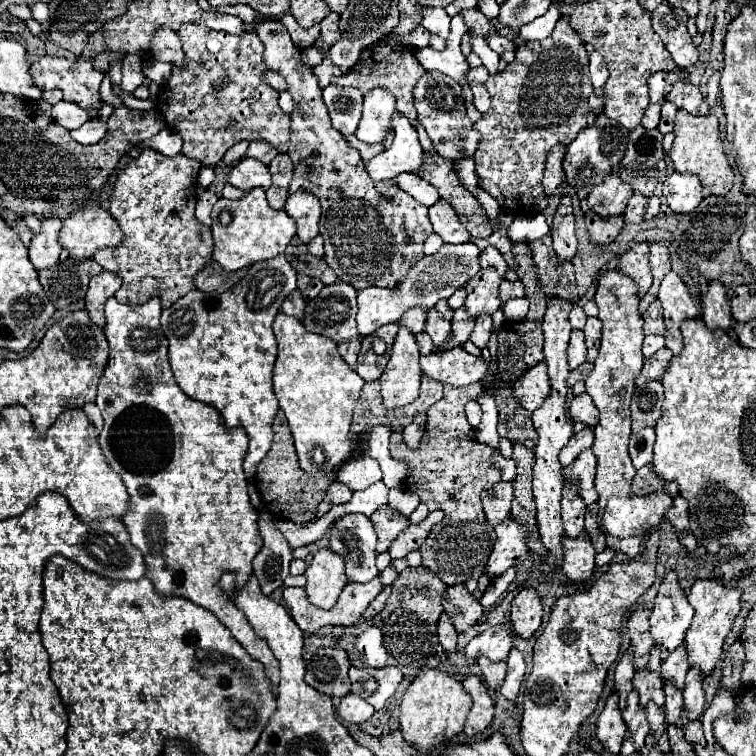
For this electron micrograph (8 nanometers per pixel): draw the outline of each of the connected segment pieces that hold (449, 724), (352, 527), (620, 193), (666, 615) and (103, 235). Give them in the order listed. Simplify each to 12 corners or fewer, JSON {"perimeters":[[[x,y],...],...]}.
{"perimeters":[[[422,670],[400,704],[406,742],[426,752],[460,734],[470,694]],[[364,514],[330,528],[350,582],[378,574],[376,532]],[[616,174],[588,194],[598,216],[618,216],[634,190]],[[670,570],[660,584],[650,632],[662,660],[684,642],[694,608]],[[100,204],[72,212],[60,244],[72,258],[118,246],[124,232]]]}

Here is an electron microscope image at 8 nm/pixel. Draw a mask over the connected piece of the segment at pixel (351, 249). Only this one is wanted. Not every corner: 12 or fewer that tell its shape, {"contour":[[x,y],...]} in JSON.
{"contour":[[256,22],[294,98],[290,192],[320,200],[326,262],[356,290],[396,288],[428,218],[374,182],[332,128],[284,24]]}

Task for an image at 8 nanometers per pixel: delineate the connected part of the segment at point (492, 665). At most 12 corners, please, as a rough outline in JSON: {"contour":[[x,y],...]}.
{"contour":[[480,656],[488,688],[498,690],[506,676],[506,662]]}

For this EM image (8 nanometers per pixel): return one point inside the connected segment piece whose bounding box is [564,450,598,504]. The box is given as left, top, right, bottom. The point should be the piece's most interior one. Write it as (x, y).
(583, 469)

